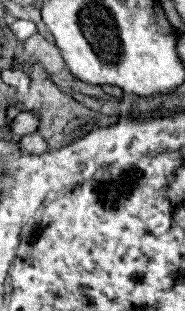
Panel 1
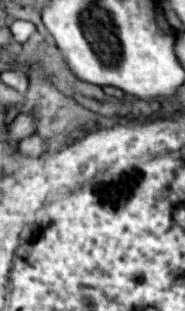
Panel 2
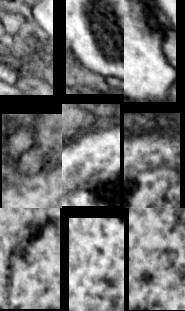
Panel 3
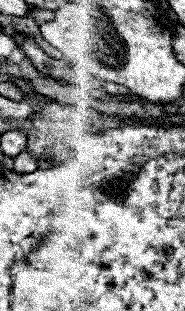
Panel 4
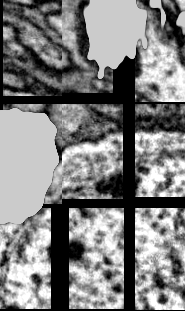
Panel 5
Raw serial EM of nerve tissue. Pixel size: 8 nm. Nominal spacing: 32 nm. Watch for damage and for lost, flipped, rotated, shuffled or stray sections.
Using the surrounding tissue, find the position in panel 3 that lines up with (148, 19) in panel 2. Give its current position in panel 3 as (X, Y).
(138, 16)

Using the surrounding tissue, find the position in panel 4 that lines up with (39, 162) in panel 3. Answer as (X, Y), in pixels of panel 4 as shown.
(36, 158)

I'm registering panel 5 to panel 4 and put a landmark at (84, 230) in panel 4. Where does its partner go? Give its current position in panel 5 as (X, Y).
(92, 234)

